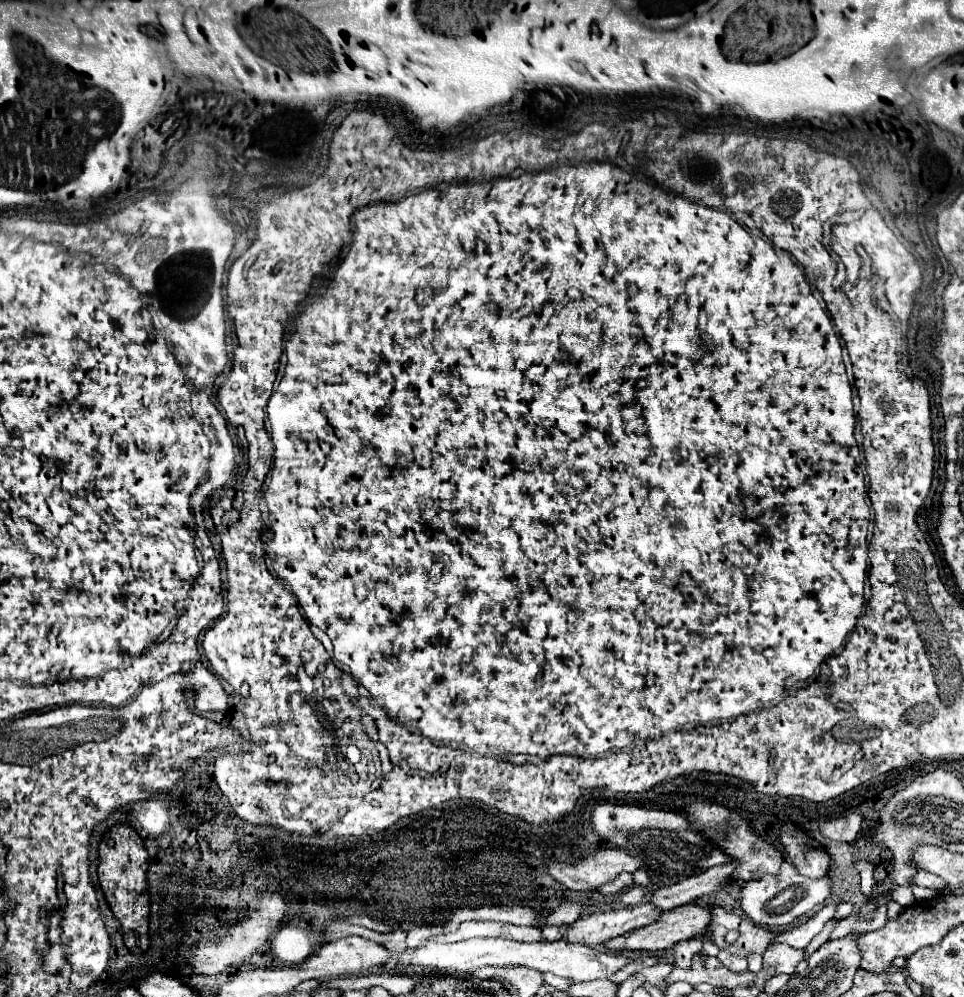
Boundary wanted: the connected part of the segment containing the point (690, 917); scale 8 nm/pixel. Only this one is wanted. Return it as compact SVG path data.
M690 903L690 905L682 905L676 907L674 911L666 911L656 923L642 927L638 931L632 931L628 935L620 935L616 939L608 939L608 943L602 943L602 947L610 949L610 951L650 951L650 953L664 953L668 949L672 949L678 941L684 939L692 939L696 935L700 935L704 931L704 927L708 925L710 911L706 905L702 903Z

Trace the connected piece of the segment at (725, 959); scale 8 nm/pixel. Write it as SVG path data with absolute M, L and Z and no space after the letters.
M720 951L718 953L718 959L724 963L724 965L728 965L730 969L734 969L734 971L746 971L746 959L742 959L742 957L736 957L736 955L730 955L728 951Z

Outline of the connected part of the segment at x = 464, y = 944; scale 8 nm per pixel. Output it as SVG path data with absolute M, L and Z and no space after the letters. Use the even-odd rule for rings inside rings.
M466 939L460 943L452 943L452 945L438 945L438 943L428 943L424 947L418 947L414 951L412 957L412 965L422 965L422 967L430 967L430 969L438 969L442 973L472 973L478 967L514 967L514 965L522 965L522 967L532 967L536 971L542 973L554 973L572 981L594 981L594 979L606 979L610 975L614 975L616 971L620 971L624 965L632 963L634 959L624 957L624 955L612 955L606 953L602 949L592 949L592 947L584 947L584 945L576 945L570 943L566 939L560 941L548 941L548 943L520 943L520 941L512 941L512 939Z

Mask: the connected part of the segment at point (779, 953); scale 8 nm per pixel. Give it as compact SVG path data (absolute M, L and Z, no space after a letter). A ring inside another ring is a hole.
M772 943L763 958L764 967L772 967L776 973L794 975L798 963L804 959L804 951L794 949L788 943Z

